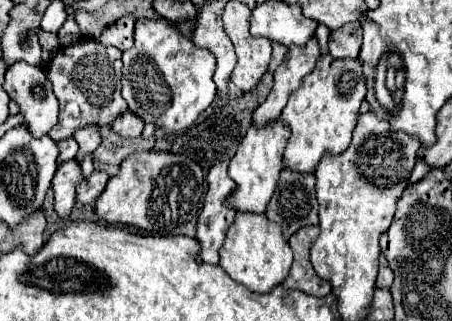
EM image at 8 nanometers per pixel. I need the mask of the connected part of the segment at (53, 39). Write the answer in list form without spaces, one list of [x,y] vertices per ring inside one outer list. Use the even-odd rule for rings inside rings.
[[[38,29],[36,33],[38,33],[38,41],[44,49],[44,63],[48,63],[54,57],[54,53],[58,51],[58,37],[56,37],[56,33],[48,33],[44,29]]]

